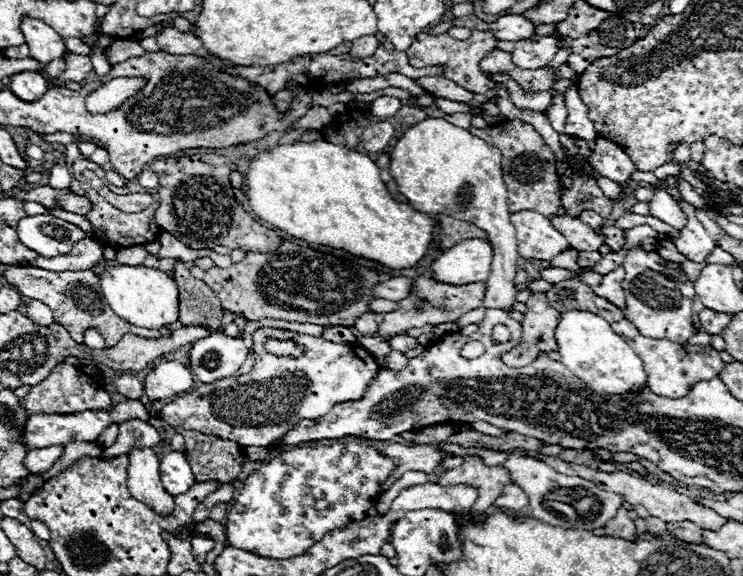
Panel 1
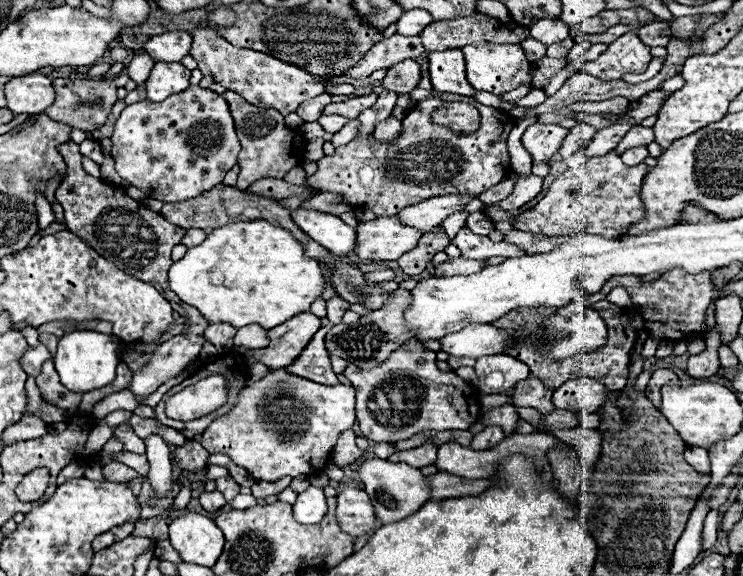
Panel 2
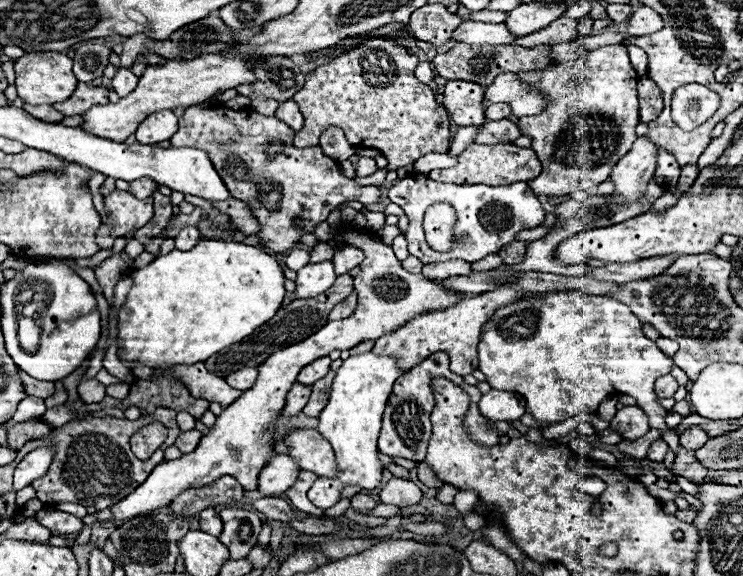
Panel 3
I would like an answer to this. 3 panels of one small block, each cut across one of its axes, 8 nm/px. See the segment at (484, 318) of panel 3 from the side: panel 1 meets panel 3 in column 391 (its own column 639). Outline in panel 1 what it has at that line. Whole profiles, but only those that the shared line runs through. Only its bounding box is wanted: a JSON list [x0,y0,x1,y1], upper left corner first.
[610,320,724,398]

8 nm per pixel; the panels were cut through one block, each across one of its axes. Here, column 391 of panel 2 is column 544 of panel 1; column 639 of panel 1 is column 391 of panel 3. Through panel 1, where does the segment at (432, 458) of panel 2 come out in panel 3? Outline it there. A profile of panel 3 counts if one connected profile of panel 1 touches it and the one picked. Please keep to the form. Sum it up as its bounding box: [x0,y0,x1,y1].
[378,478,422,508]

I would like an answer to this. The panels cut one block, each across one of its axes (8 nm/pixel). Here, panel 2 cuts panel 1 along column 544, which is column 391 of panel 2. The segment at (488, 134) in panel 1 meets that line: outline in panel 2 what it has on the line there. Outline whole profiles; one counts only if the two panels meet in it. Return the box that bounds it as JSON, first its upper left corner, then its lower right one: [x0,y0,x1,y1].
[246,92,510,216]

